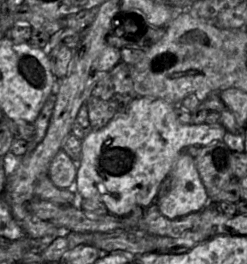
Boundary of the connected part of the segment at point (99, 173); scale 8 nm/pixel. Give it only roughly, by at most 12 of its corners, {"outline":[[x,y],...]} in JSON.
{"outline":[[137,97],[81,141],[76,194],[117,217],[154,204],[190,146],[220,123],[181,124]]}

